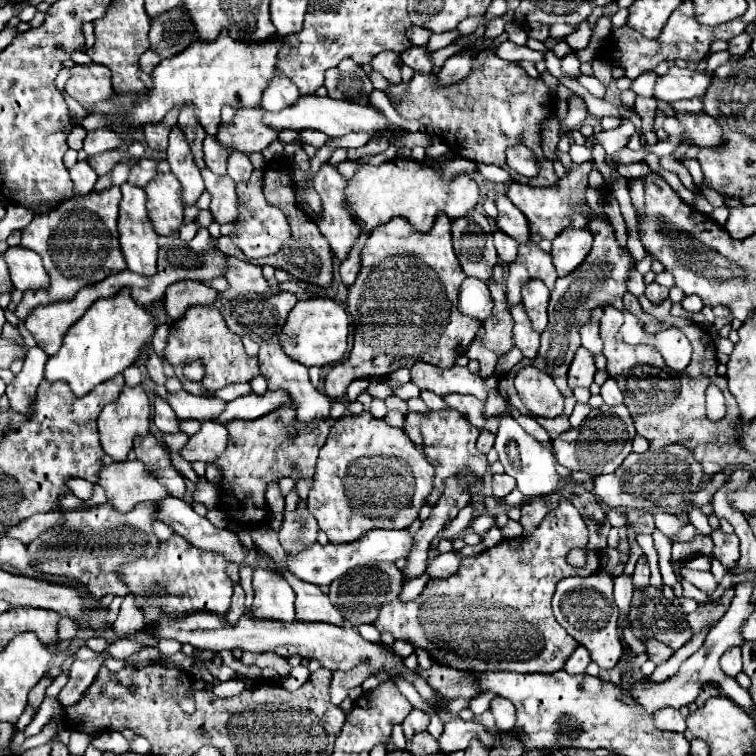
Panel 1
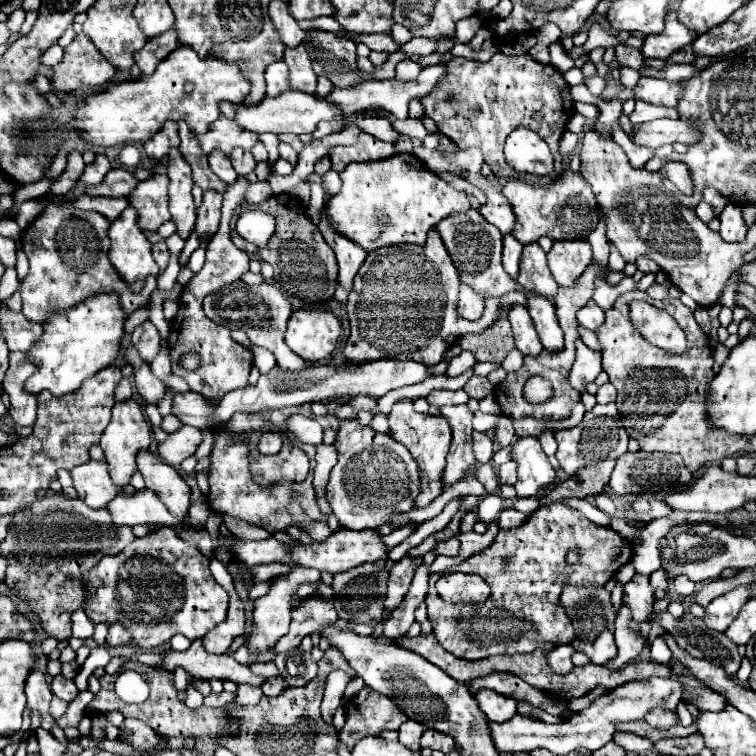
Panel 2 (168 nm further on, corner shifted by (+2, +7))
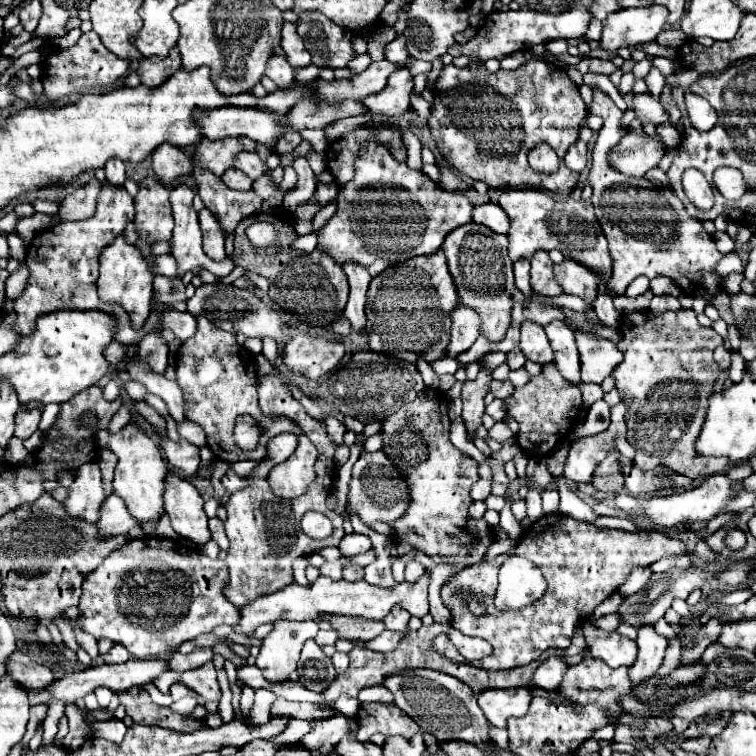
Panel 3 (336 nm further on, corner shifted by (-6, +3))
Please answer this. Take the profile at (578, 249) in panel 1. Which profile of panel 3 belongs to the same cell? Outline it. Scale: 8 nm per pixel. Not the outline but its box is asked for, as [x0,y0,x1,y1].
[554,258,598,304]

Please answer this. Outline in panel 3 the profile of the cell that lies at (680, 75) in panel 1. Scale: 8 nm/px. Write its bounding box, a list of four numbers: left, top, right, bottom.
[632,94,668,124]

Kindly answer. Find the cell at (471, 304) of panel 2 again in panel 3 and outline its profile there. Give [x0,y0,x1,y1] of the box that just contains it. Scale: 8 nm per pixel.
[446,306,480,358]

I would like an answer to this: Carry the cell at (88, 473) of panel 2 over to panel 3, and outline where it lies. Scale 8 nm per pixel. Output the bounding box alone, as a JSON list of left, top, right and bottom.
[62,462,106,524]

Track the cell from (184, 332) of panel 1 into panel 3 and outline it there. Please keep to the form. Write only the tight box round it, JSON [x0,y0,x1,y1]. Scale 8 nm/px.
[176,316,266,464]

